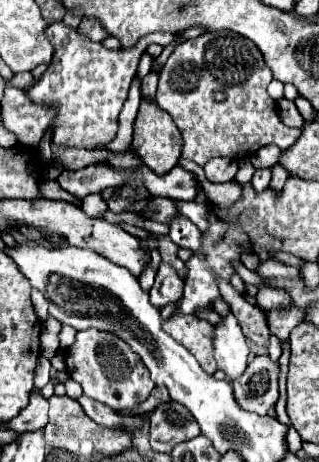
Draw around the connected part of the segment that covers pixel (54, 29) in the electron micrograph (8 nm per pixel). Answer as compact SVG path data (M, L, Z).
M55 22L45 28L45 36L55 48L59 60L51 60L45 74L27 88L27 96L35 104L43 104L55 110L55 118L51 120L51 144L69 146L69 148L103 148L117 134L117 116L127 100L129 84L137 72L137 62L143 50L157 42L167 46L177 40L174 34L149 34L139 40L135 50L107 50L101 44L87 40L77 34L75 28L67 28L63 22Z

